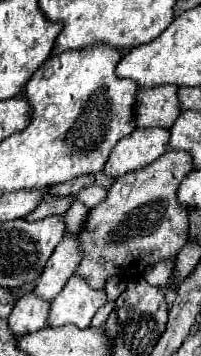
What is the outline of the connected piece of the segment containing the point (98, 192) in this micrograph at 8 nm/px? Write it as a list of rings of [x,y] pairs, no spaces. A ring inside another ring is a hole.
[[[87,186],[87,188],[79,190],[75,198],[81,204],[85,204],[87,208],[93,208],[93,206],[97,206],[105,198],[105,194],[107,194],[107,188],[103,188],[103,186]]]

